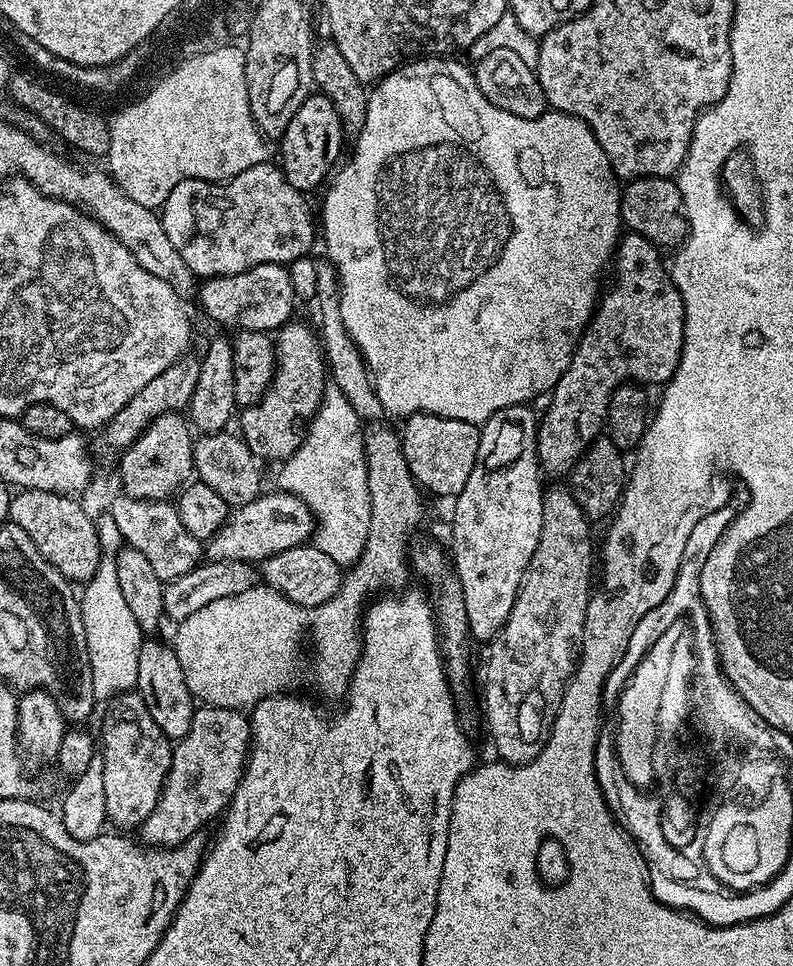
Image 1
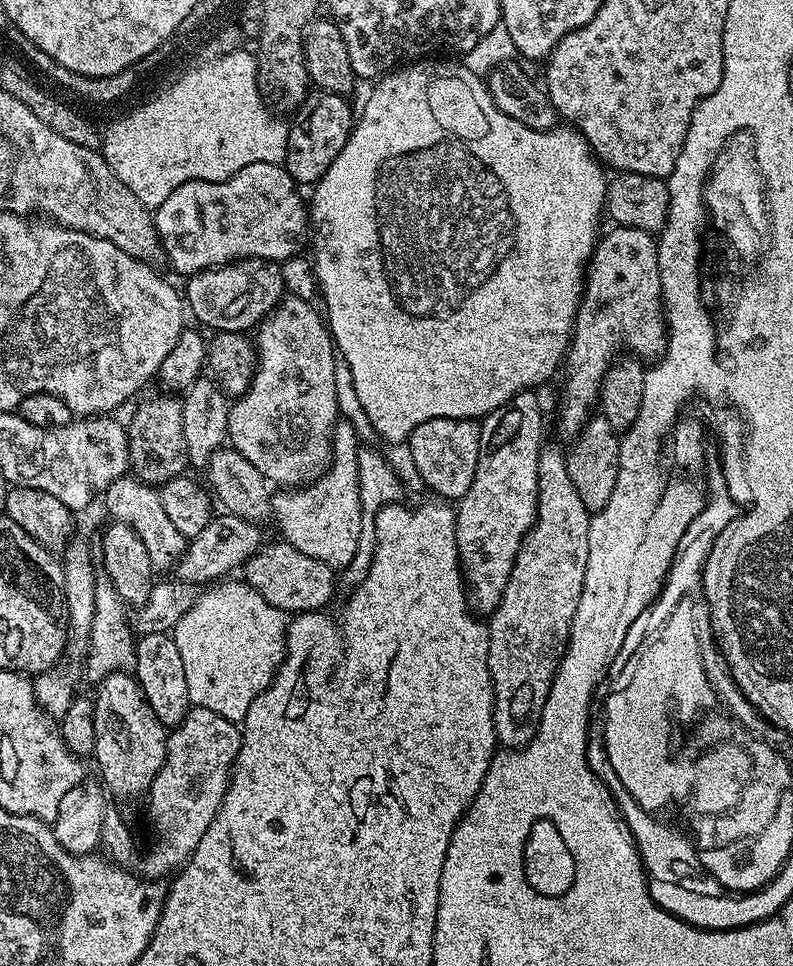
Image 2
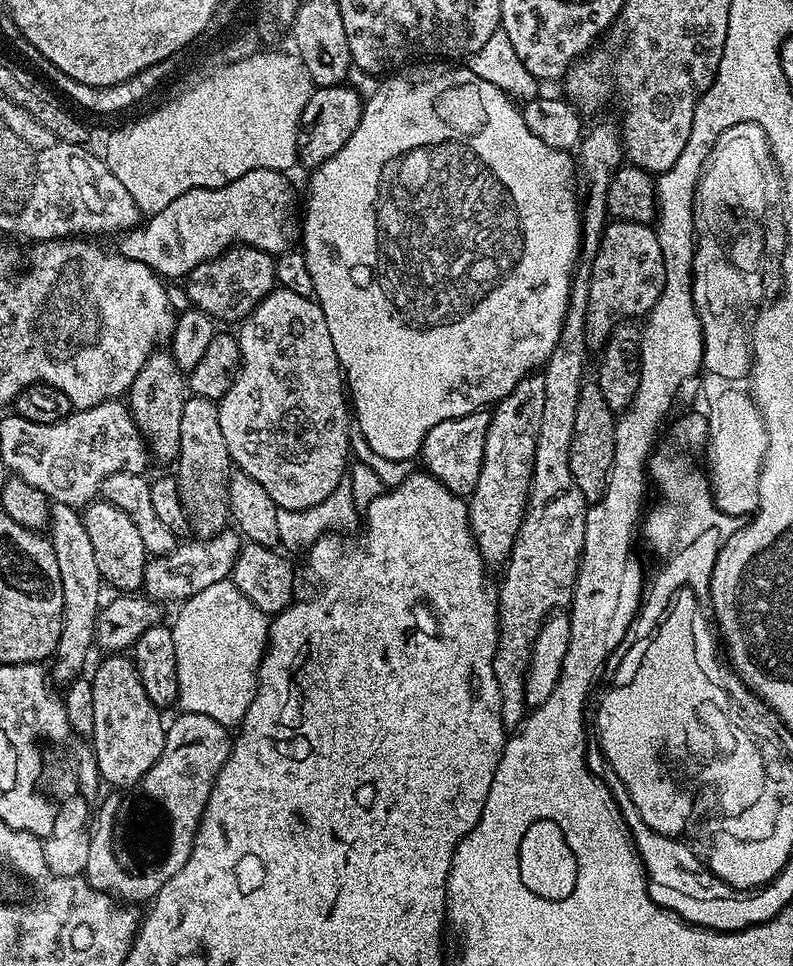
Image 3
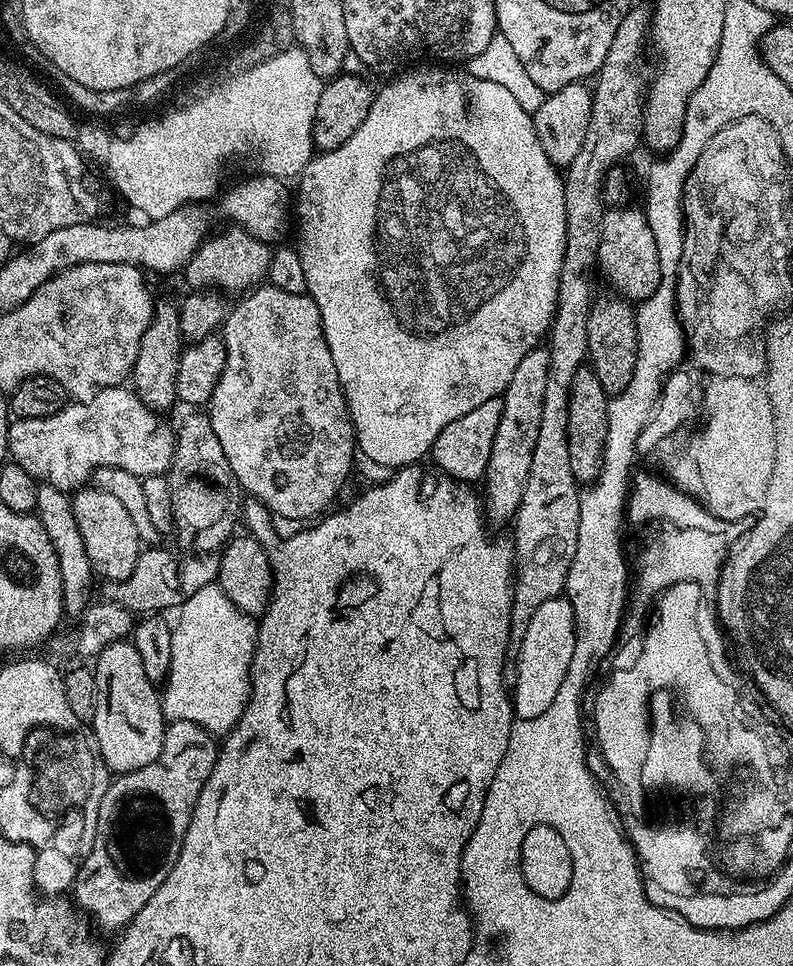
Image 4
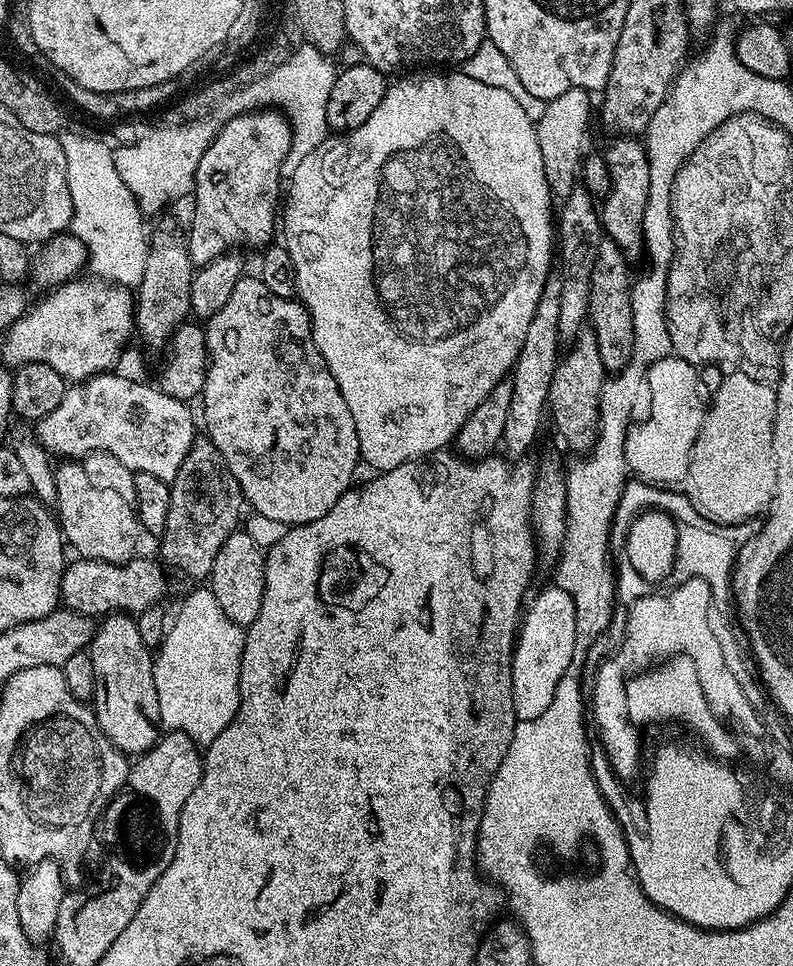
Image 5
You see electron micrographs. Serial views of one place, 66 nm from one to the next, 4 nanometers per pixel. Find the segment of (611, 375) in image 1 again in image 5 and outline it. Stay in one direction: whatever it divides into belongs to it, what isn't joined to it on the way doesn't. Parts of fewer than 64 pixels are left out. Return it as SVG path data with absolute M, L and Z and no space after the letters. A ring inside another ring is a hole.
M616 138L608 149L603 149L602 155L612 179L610 194L598 208L603 235L613 240L625 257L631 258L639 252L641 255L645 251L642 218L646 214L646 198L650 194L647 147L636 138Z

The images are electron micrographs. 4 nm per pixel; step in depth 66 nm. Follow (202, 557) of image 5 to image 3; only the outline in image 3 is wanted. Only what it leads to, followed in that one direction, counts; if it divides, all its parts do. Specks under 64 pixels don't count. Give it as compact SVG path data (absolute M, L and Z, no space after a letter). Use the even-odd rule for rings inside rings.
M189 395L185 399L182 406L182 434L174 467L180 504L184 507L184 513L188 515L189 529L200 538L217 536L225 531L230 524L230 461L226 450L226 438L222 438L222 426L218 426L217 401L194 395Z

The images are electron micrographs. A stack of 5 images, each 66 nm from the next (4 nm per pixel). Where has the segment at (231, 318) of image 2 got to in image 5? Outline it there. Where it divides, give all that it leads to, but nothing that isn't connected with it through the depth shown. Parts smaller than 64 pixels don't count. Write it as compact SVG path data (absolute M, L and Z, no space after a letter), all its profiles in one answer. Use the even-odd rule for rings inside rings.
M244 110L233 120L228 121L224 129L215 133L202 162L196 171L196 183L192 200L192 221L186 231L188 256L193 265L203 266L214 262L214 258L231 253L247 236L268 236L272 232L272 223L278 220L276 199L282 196L282 177L280 171L286 154L292 148L292 126L287 116L279 110Z

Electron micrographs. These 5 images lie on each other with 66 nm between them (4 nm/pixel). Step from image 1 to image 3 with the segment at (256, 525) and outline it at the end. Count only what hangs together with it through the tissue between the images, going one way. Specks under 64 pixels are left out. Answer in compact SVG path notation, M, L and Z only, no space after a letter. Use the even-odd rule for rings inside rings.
M225 530L217 536L192 538L187 542L177 543L173 552L167 552L165 556L152 556L149 559L148 565L144 568L143 595L159 602L186 601L192 595L206 590L206 586L214 586L214 582L229 579L241 547L242 537L236 530Z

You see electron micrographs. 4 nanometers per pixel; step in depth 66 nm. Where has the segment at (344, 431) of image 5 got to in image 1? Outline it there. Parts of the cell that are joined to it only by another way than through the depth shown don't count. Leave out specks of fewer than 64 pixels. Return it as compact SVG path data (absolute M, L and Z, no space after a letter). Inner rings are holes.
M289 322L275 333L276 373L272 375L272 385L257 404L249 404L239 413L239 435L252 455L261 461L283 462L295 454L326 389L326 359L321 337L315 331L312 333L310 325L296 323Z

